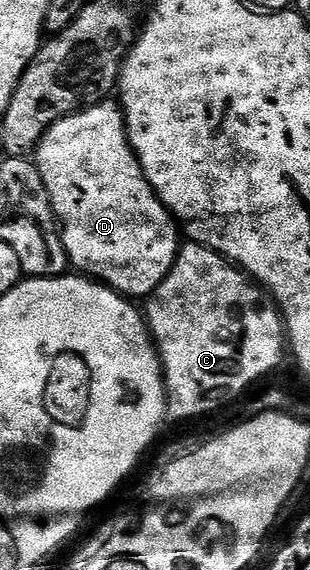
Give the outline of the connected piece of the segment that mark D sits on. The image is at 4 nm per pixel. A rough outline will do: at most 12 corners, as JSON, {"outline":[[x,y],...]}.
{"outline":[[118,101],[55,122],[35,163],[69,263],[148,298],[179,228]]}

